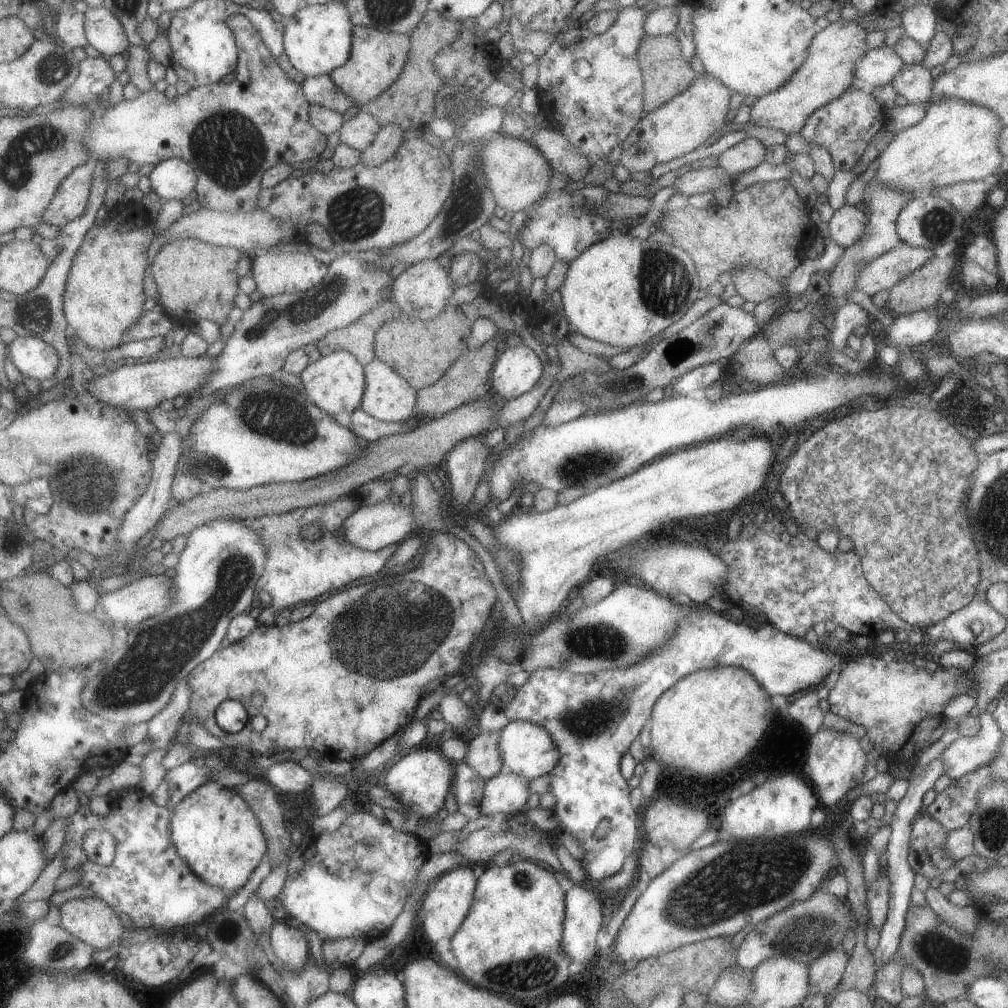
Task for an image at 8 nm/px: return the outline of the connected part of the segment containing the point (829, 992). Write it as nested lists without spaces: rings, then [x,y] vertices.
[[[842,947],[826,951],[808,966],[808,994],[831,997],[840,983],[848,958]]]

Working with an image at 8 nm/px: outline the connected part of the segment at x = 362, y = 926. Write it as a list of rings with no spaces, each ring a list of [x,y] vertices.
[[[370,811],[352,813],[346,816],[343,823],[336,831],[314,836],[311,841],[314,841],[316,844],[313,857],[307,860],[298,875],[292,875],[289,880],[287,880],[277,897],[279,902],[283,904],[286,914],[291,914],[291,916],[295,917],[305,928],[307,927],[314,930],[323,942],[327,939],[363,939],[366,940],[366,942],[384,939],[387,934],[391,932],[391,927],[395,924],[401,912],[403,912],[405,900],[409,898],[411,890],[416,886],[416,880],[420,876],[420,870],[429,860],[430,854],[427,842],[415,834],[395,830],[387,819],[378,818],[375,814],[370,813]]]

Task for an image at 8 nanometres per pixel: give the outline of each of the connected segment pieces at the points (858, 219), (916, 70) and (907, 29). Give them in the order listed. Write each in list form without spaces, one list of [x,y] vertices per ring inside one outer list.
[[[843,203],[843,206],[833,211],[828,222],[828,234],[833,242],[844,249],[864,235],[865,227],[864,212],[859,210],[856,205]]]
[[[905,65],[891,84],[907,102],[927,104],[932,93],[933,73],[919,65]]]
[[[917,3],[905,7],[900,14],[901,26],[907,37],[916,40],[926,51],[928,40],[936,33],[936,9],[926,4]]]

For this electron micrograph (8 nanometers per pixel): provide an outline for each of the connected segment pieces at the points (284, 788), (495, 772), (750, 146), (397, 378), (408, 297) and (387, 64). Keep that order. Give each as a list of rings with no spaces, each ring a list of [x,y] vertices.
[[[295,761],[280,762],[262,774],[263,778],[284,794],[305,792],[314,783],[314,774]]]
[[[501,730],[487,731],[469,739],[467,763],[475,767],[486,781],[499,776],[504,769],[501,733]]]
[[[748,137],[727,148],[717,157],[717,164],[726,175],[735,178],[743,171],[751,170],[764,161],[765,146],[754,137]]]
[[[379,358],[364,367],[368,387],[361,408],[367,414],[390,423],[417,416],[418,390],[401,373]]]
[[[424,260],[396,272],[391,300],[399,303],[407,316],[423,320],[436,319],[448,310],[449,305],[454,305],[452,296],[456,287],[451,272],[447,272],[439,260]]]
[[[357,25],[354,29],[351,58],[342,67],[336,68],[330,75],[334,83],[360,104],[381,96],[393,86],[408,63],[412,49],[412,34],[399,34]]]

